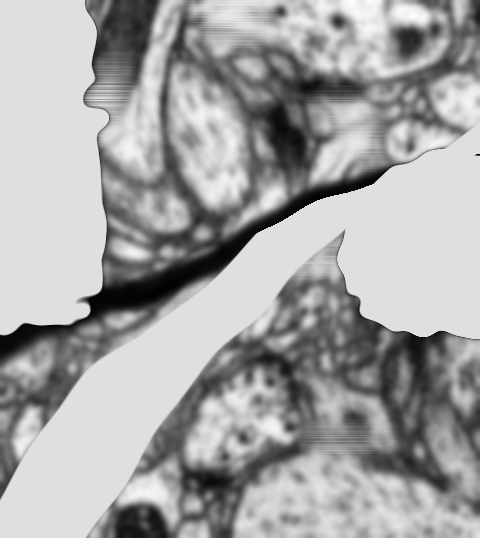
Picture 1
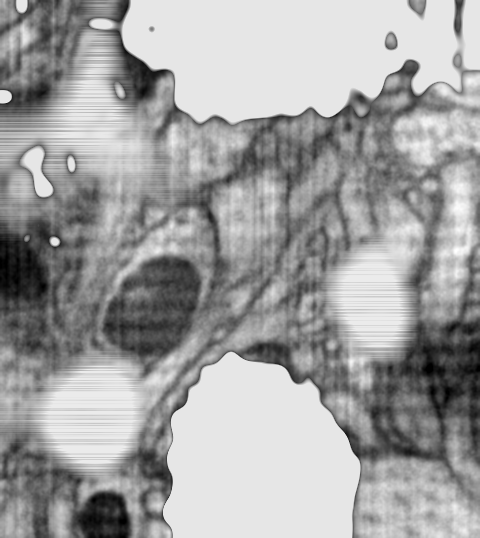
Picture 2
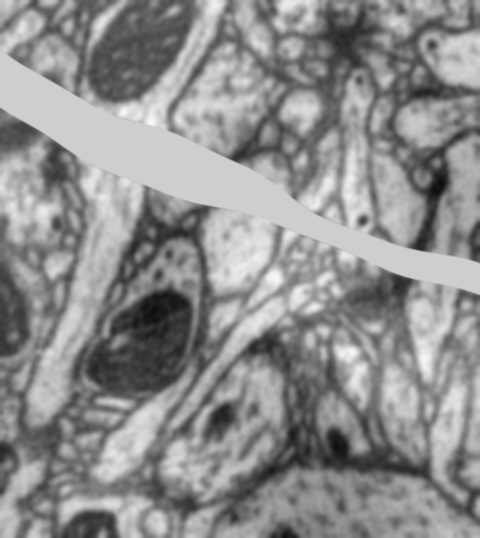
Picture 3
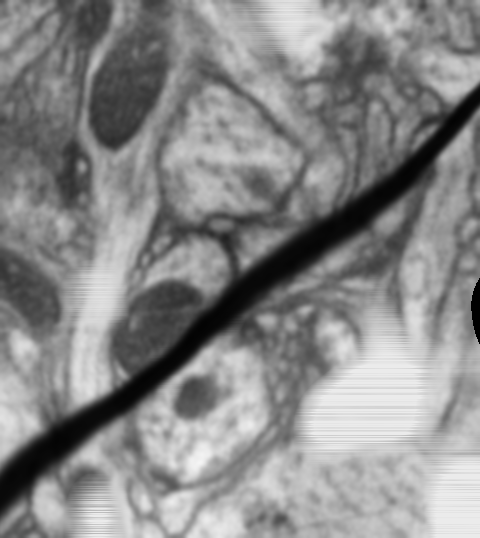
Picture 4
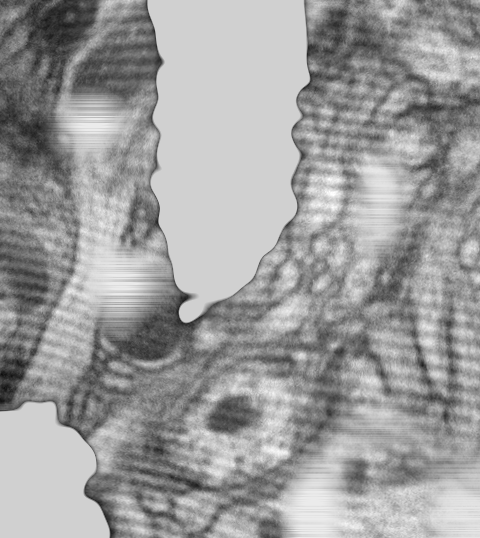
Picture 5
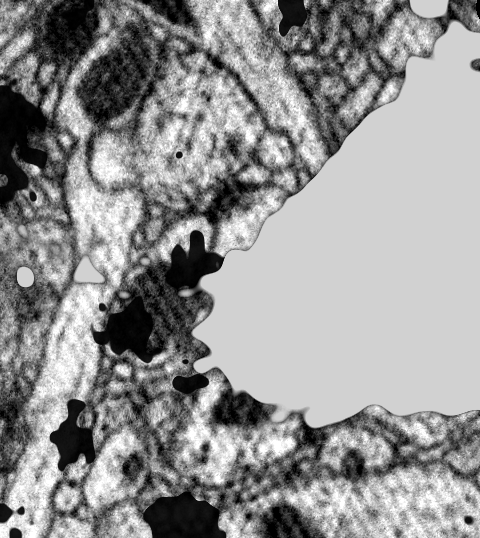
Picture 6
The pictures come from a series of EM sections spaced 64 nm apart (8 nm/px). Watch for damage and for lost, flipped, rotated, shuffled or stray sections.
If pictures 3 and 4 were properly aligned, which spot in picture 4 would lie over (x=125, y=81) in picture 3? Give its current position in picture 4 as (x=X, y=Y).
(x=118, y=121)

